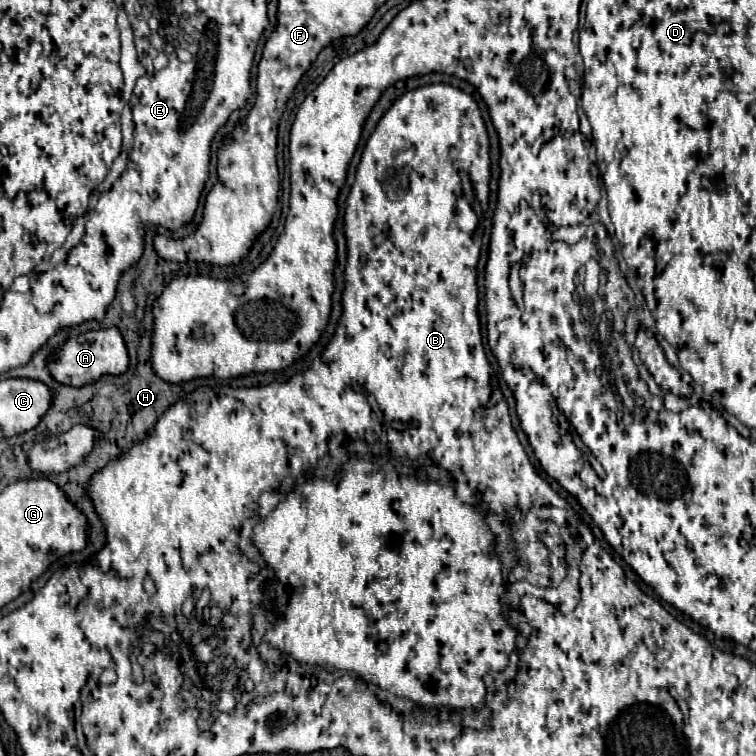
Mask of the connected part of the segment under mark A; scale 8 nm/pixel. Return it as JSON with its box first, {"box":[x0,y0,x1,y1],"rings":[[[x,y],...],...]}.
{"box":[48,326,130,388],"rings":[[[116,326],[112,328],[104,328],[104,330],[96,330],[96,332],[84,332],[78,334],[74,338],[68,338],[62,348],[56,354],[56,360],[52,360],[48,364],[52,376],[68,386],[74,388],[82,388],[86,384],[98,382],[102,376],[118,376],[122,372],[126,372],[130,360],[128,360],[128,350],[124,344],[124,338],[120,334],[120,330]]]}

